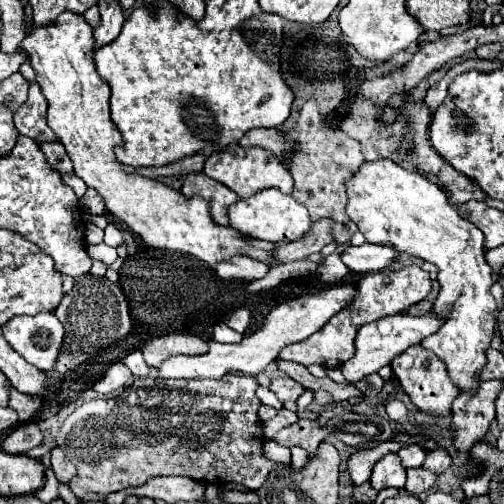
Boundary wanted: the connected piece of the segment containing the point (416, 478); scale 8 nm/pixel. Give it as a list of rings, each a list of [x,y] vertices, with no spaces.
[[[417,467],[417,469],[407,469],[407,483],[405,483],[405,491],[413,493],[413,495],[419,495],[419,493],[425,493],[425,491],[431,491],[437,483],[437,473],[429,471],[429,469],[423,469],[423,467]]]

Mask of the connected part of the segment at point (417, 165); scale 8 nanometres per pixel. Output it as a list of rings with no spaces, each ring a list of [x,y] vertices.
[[[403,93],[403,95],[391,95],[391,99],[387,103],[389,103],[387,107],[395,109],[395,113],[397,113],[397,117],[391,125],[385,125],[383,115],[377,113],[377,107],[371,101],[359,97],[359,95],[353,99],[353,103],[349,107],[349,113],[339,121],[339,129],[361,143],[361,153],[363,153],[365,161],[375,161],[379,157],[389,157],[393,163],[397,163],[399,167],[403,167],[407,171],[421,171],[421,173],[425,171],[427,175],[435,175],[439,187],[449,191],[449,203],[451,205],[461,205],[469,199],[487,201],[487,195],[481,191],[481,187],[477,183],[473,183],[465,175],[457,173],[433,149],[433,145],[429,141],[431,109],[427,107],[425,101],[415,101],[409,93]]]

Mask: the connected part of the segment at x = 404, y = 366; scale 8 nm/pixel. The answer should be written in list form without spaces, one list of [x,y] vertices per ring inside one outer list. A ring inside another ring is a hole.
[[[421,345],[409,347],[401,355],[393,357],[391,369],[393,369],[397,381],[401,383],[401,387],[405,389],[405,393],[409,395],[409,399],[413,401],[413,405],[419,411],[431,413],[431,415],[437,415],[437,417],[445,417],[445,415],[451,413],[451,403],[459,395],[459,389],[453,383],[453,379],[449,377],[445,363],[441,359],[437,359],[429,349],[423,349]]]

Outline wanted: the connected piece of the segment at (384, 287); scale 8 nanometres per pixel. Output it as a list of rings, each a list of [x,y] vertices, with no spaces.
[[[411,265],[411,267],[405,267],[401,271],[379,271],[379,273],[365,275],[357,283],[357,291],[359,291],[359,297],[353,299],[349,303],[349,307],[341,309],[321,331],[313,333],[305,341],[287,345],[279,353],[277,361],[293,361],[293,363],[299,363],[303,367],[309,367],[313,363],[317,363],[321,367],[341,367],[355,353],[355,335],[357,335],[361,325],[377,321],[377,319],[387,317],[387,315],[403,313],[405,309],[409,309],[417,301],[423,301],[431,291],[431,279],[429,279],[429,273],[425,273],[421,267]]]

